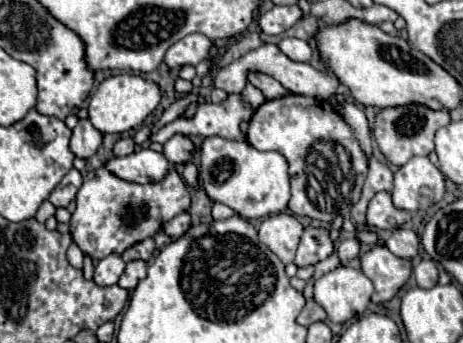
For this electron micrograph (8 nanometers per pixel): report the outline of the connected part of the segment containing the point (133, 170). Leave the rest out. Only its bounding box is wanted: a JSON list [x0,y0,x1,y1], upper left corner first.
[106,148,174,184]

